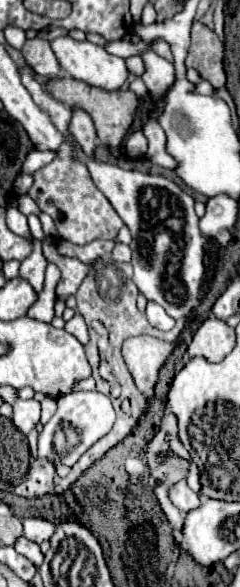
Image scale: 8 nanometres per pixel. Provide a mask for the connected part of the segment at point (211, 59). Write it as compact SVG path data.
M200 22L192 24L192 44L188 48L186 66L192 66L198 70L200 78L206 78L216 90L224 86L224 46L218 40L218 36L206 28Z

